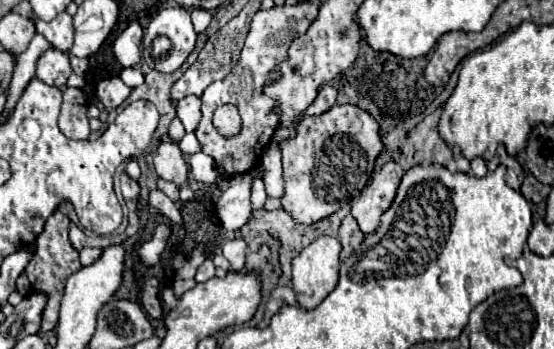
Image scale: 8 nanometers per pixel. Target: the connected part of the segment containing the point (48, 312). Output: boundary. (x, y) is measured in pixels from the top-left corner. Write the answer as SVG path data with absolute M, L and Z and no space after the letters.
M54 211L46 225L44 225L44 231L38 235L36 239L36 255L30 259L28 267L24 269L24 275L30 279L32 283L32 291L40 291L42 295L48 297L46 301L46 307L42 311L42 333L48 333L56 327L58 323L58 309L60 309L60 299L64 295L64 285L66 285L66 279L68 275L76 273L82 265L78 261L78 251L70 245L68 241L68 225L70 225L70 219L60 213L60 211Z

